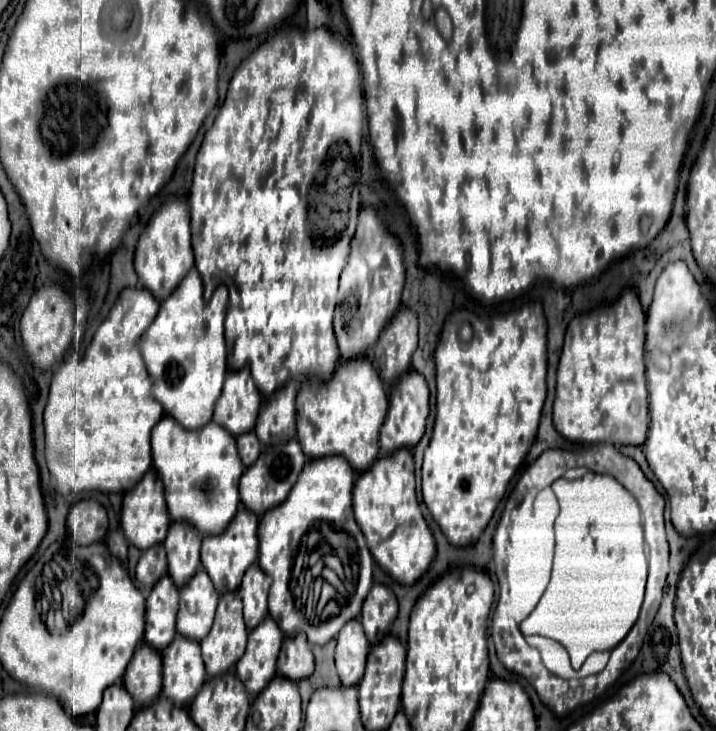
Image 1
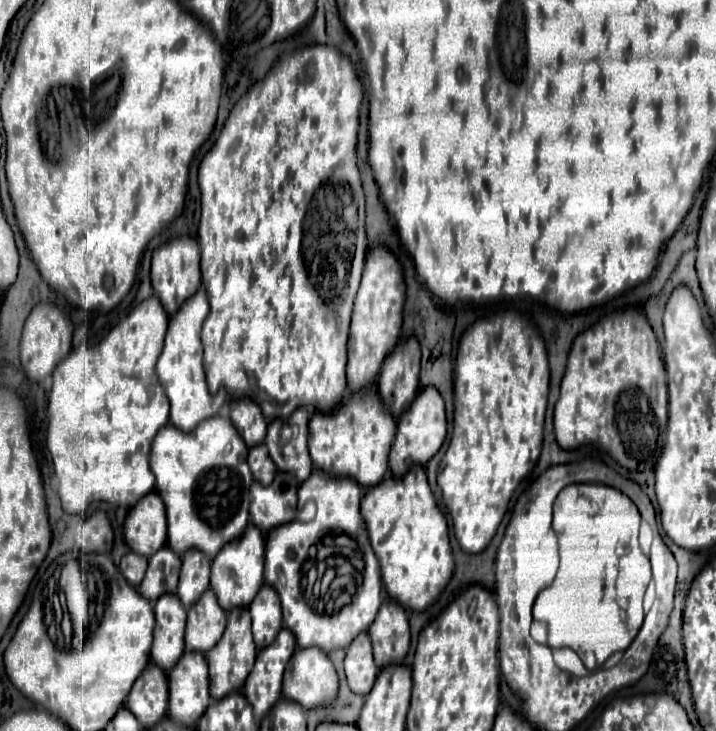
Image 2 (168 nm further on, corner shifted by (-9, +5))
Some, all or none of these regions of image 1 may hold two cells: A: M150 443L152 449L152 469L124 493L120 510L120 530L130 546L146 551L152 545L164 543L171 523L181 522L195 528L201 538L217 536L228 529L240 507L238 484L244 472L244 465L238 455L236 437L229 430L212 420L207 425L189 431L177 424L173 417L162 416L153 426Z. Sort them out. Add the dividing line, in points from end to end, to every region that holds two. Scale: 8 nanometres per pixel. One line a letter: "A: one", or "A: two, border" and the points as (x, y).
A: two, border (152, 468), (160, 478), (165, 508), (168, 513), (168, 519), (171, 522)

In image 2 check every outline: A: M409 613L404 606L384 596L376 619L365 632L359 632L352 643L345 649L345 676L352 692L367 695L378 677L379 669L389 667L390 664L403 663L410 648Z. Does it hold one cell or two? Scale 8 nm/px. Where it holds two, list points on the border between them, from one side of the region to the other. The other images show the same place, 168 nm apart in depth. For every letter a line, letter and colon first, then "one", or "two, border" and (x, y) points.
A: two, border (367, 631), (373, 660), (379, 668)

